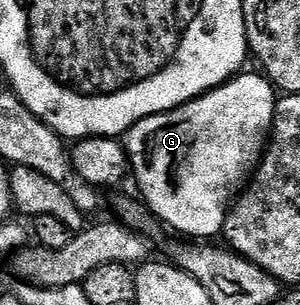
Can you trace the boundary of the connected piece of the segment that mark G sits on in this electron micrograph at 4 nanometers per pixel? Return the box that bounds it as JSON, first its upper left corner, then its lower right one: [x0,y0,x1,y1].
[123,71,279,239]

